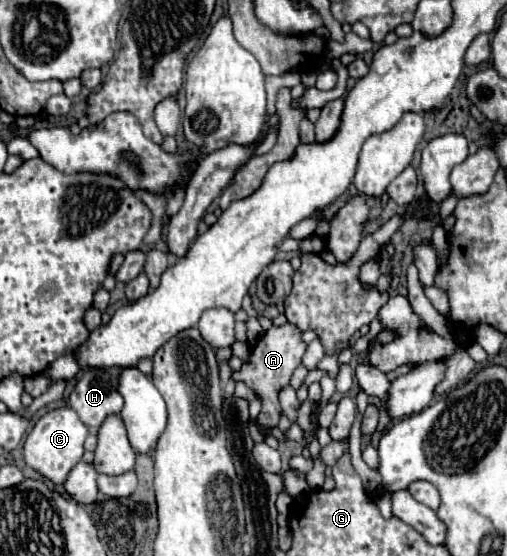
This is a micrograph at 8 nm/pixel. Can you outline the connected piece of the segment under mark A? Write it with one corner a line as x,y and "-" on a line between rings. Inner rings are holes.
284,324
280,328
270,328
260,342
254,346
250,362
242,366
240,372
234,372
234,380
242,380
246,382
248,388
252,388
260,398
262,398
262,412
258,416
258,428
262,426
276,426
278,418
282,414
282,408
278,404
278,392
288,386
292,372
300,366
302,354
306,350
306,344
302,342
302,332
292,326
292,324

